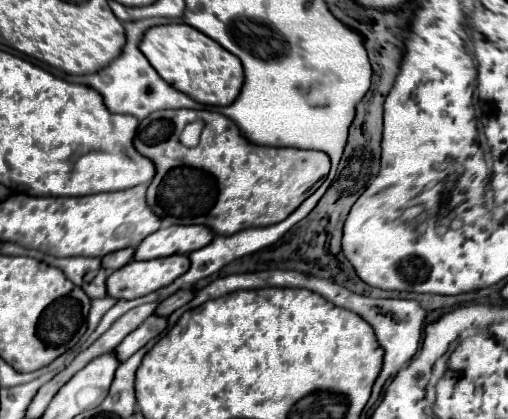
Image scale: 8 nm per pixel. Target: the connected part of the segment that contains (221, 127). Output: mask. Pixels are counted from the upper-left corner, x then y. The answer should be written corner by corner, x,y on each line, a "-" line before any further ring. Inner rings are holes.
210,110
152,112
138,124
134,146
156,166
156,176
146,190
146,202
162,220
162,226
202,224
222,236
282,222
312,194
314,184
330,172
330,158
324,152
252,144
230,118
-
194,120
204,120
206,128
200,144
186,148
178,142
178,136

